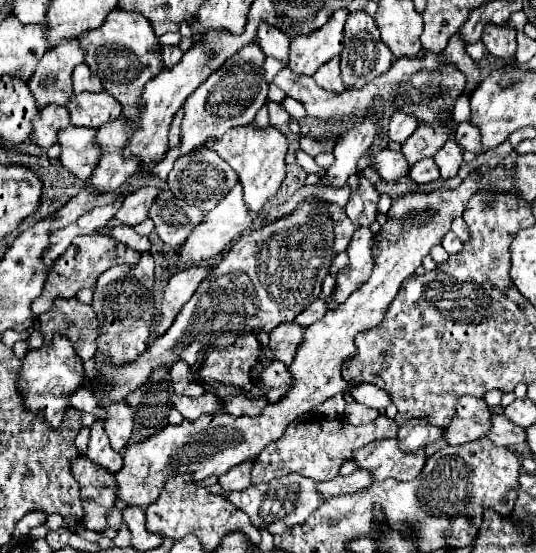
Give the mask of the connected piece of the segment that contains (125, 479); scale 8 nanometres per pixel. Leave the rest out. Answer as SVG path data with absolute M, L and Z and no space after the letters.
M471 174L467 180L463 180L459 184L459 188L453 188L453 190L441 188L441 190L435 190L435 192L409 192L409 194L403 194L403 196L395 198L393 204L391 204L391 210L387 212L387 222L375 234L375 246L373 246L375 266L373 266L373 272L371 272L369 280L363 282L343 304L339 304L335 310L327 310L321 320L317 320L315 324L305 328L305 336L301 338L301 348L297 348L297 356L293 358L293 364L289 366L289 374L293 376L293 388L289 388L289 392L277 404L265 406L263 412L259 416L255 416L255 418L249 418L249 416L233 418L233 416L227 416L225 412L205 414L205 416L199 416L195 422L183 420L179 426L167 426L167 428L163 428L161 432L157 432L155 436L151 436L145 442L127 446L125 452L123 452L125 464L115 474L117 496L121 500L125 500L127 504L131 504L131 506L147 508L149 504L153 504L157 500L157 496L161 494L161 488L165 486L165 482L167 482L167 478L171 474L185 474L187 472L187 474L193 474L195 482L203 482L209 476L221 476L221 474L229 472L233 466L239 466L239 464L249 462L249 460L255 460L263 452L263 448L269 442L275 442L277 438L281 438L285 428L291 422L295 422L301 414L313 410L315 406L319 406L327 398L345 392L347 390L347 382L341 378L341 370L343 370L345 360L357 356L355 336L361 334L361 332L367 332L369 328L375 328L377 324L381 324L381 320L385 318L385 312L387 312L389 304L393 302L393 298L397 296L401 284L409 276L415 274L415 270L421 266L423 256L429 254L431 246L441 244L443 236L451 230L453 220L463 214L463 210L467 208L469 198L477 192L475 190L477 180L479 180L479 174Z

